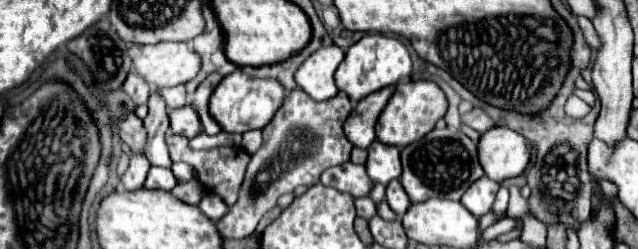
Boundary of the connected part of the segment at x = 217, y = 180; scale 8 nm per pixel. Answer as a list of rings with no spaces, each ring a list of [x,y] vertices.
[[[169,134],[167,136],[167,148],[169,148],[169,154],[171,154],[171,160],[173,162],[187,162],[195,168],[197,172],[197,180],[213,194],[221,196],[225,200],[227,206],[233,206],[239,198],[239,188],[241,188],[241,182],[243,182],[243,176],[245,176],[245,168],[247,168],[247,162],[249,162],[249,154],[241,148],[241,150],[235,150],[235,148],[211,148],[211,150],[191,150],[189,140],[183,138],[183,136],[177,136],[177,134]]]

